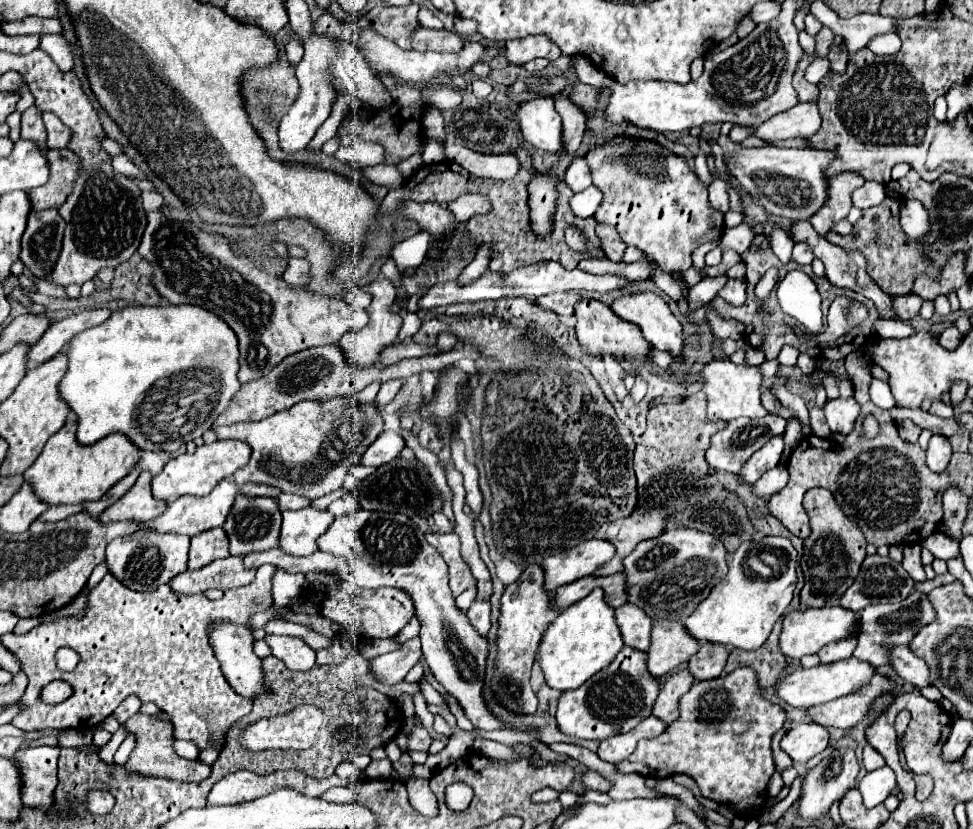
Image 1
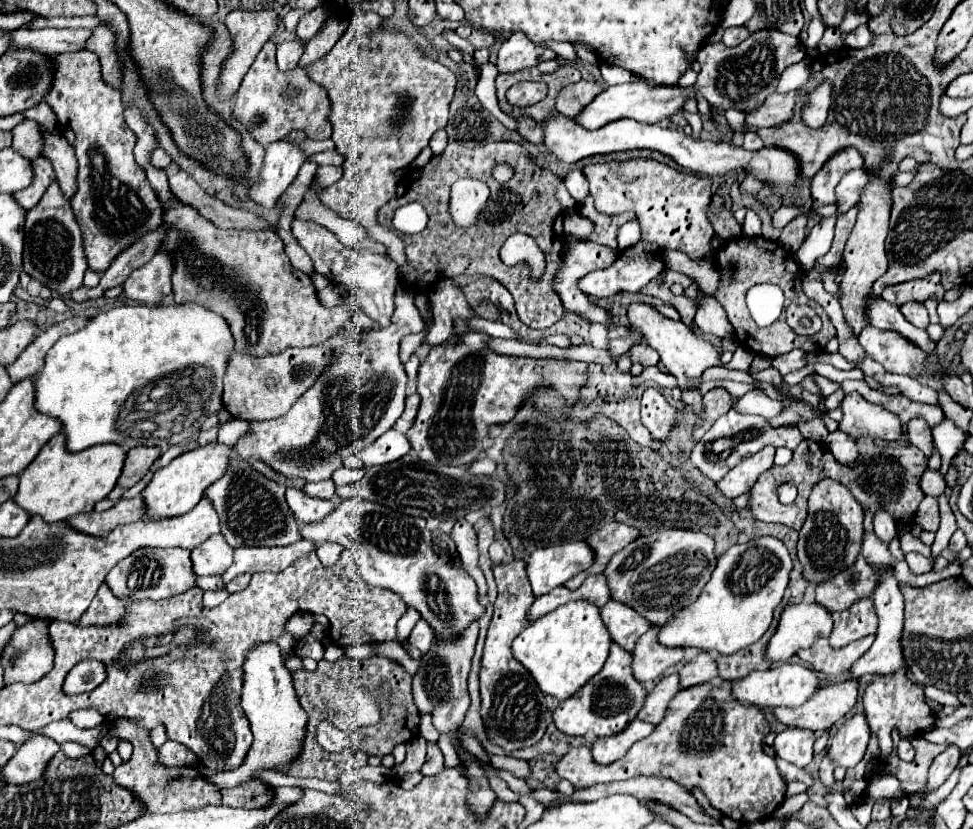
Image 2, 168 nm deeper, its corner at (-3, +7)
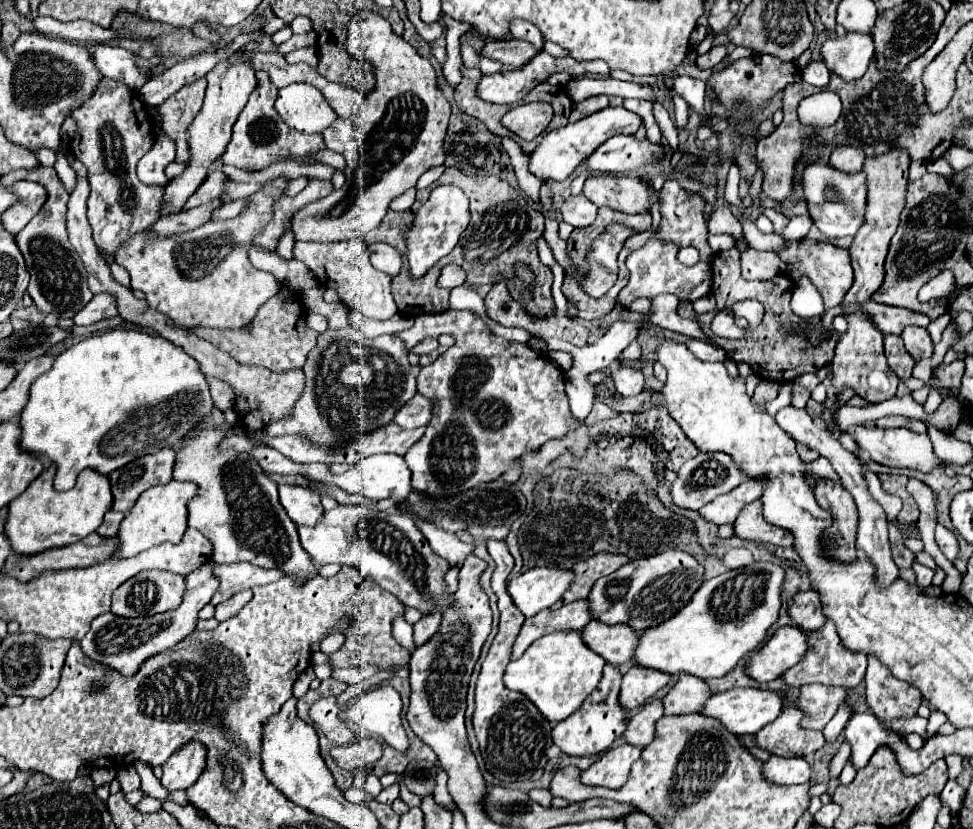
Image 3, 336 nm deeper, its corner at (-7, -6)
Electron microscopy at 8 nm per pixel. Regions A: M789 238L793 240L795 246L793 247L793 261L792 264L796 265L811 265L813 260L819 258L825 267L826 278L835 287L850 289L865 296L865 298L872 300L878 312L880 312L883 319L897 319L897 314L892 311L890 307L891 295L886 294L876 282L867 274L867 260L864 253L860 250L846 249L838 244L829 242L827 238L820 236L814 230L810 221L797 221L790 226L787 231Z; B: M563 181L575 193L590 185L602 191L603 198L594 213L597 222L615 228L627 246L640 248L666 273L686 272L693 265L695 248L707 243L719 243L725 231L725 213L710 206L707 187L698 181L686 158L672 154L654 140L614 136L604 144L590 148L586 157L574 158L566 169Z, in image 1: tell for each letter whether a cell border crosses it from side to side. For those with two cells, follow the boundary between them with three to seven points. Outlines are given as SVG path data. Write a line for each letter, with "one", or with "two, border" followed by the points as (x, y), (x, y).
A: two, border (795, 243), (797, 241), (807, 243), (814, 257)
B: two, border (585, 157), (584, 159), (590, 170), (593, 184)

